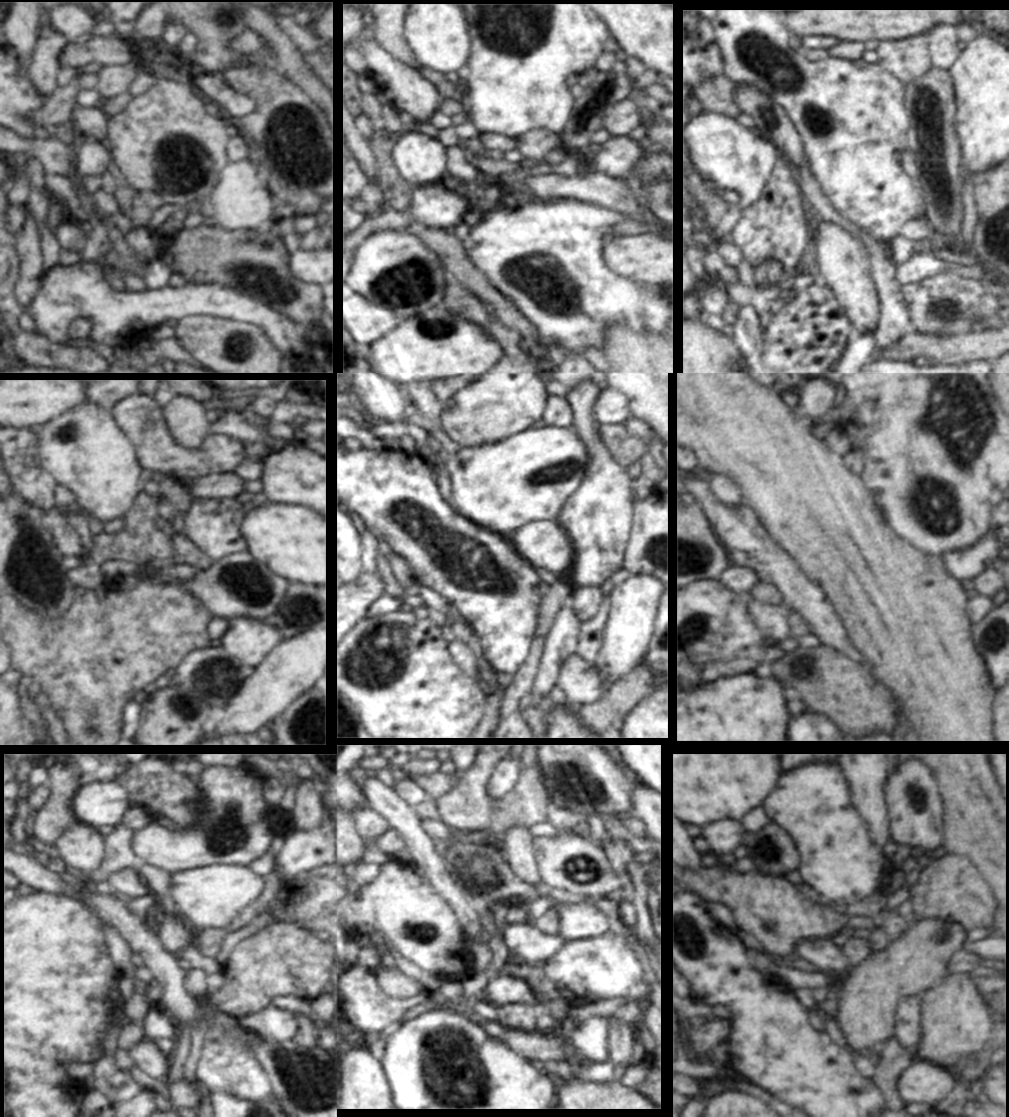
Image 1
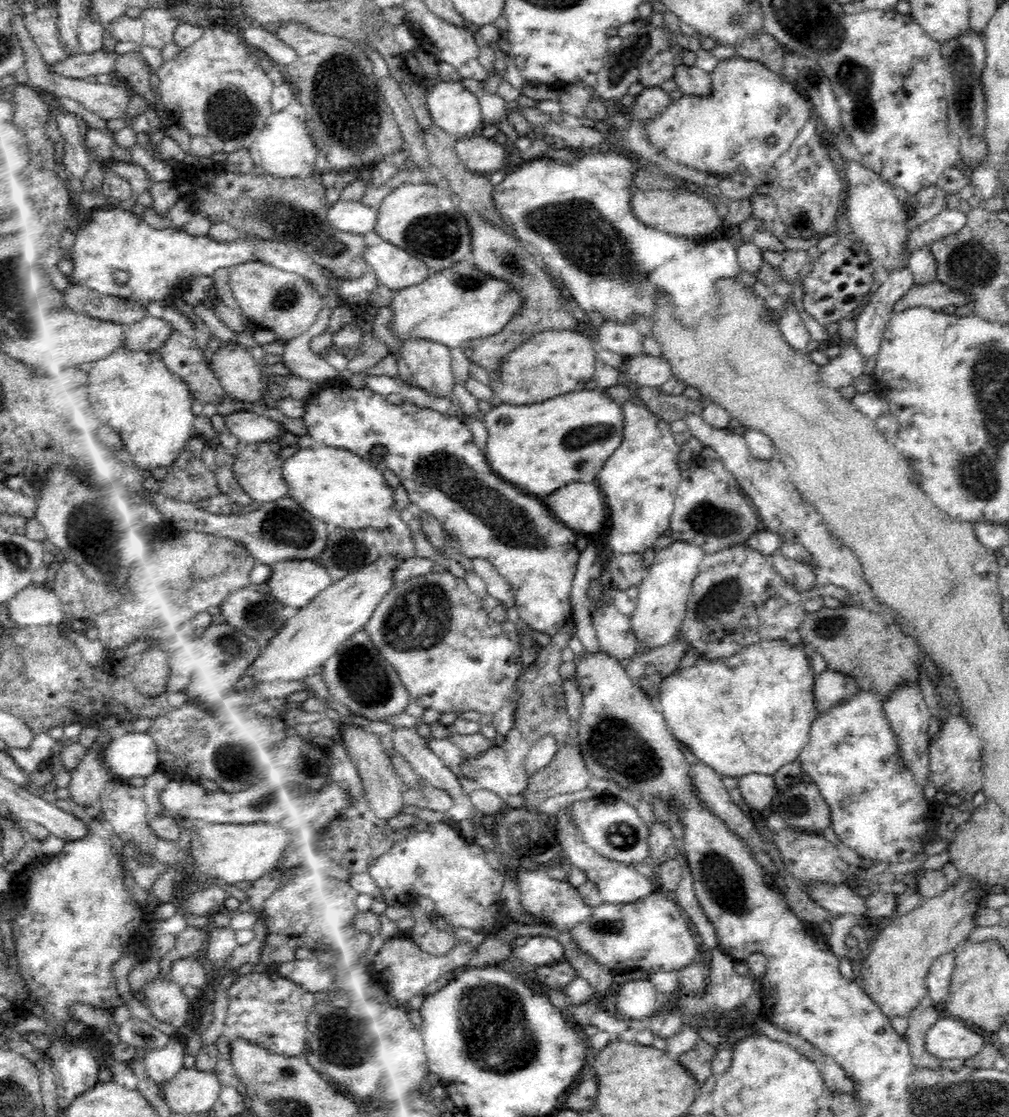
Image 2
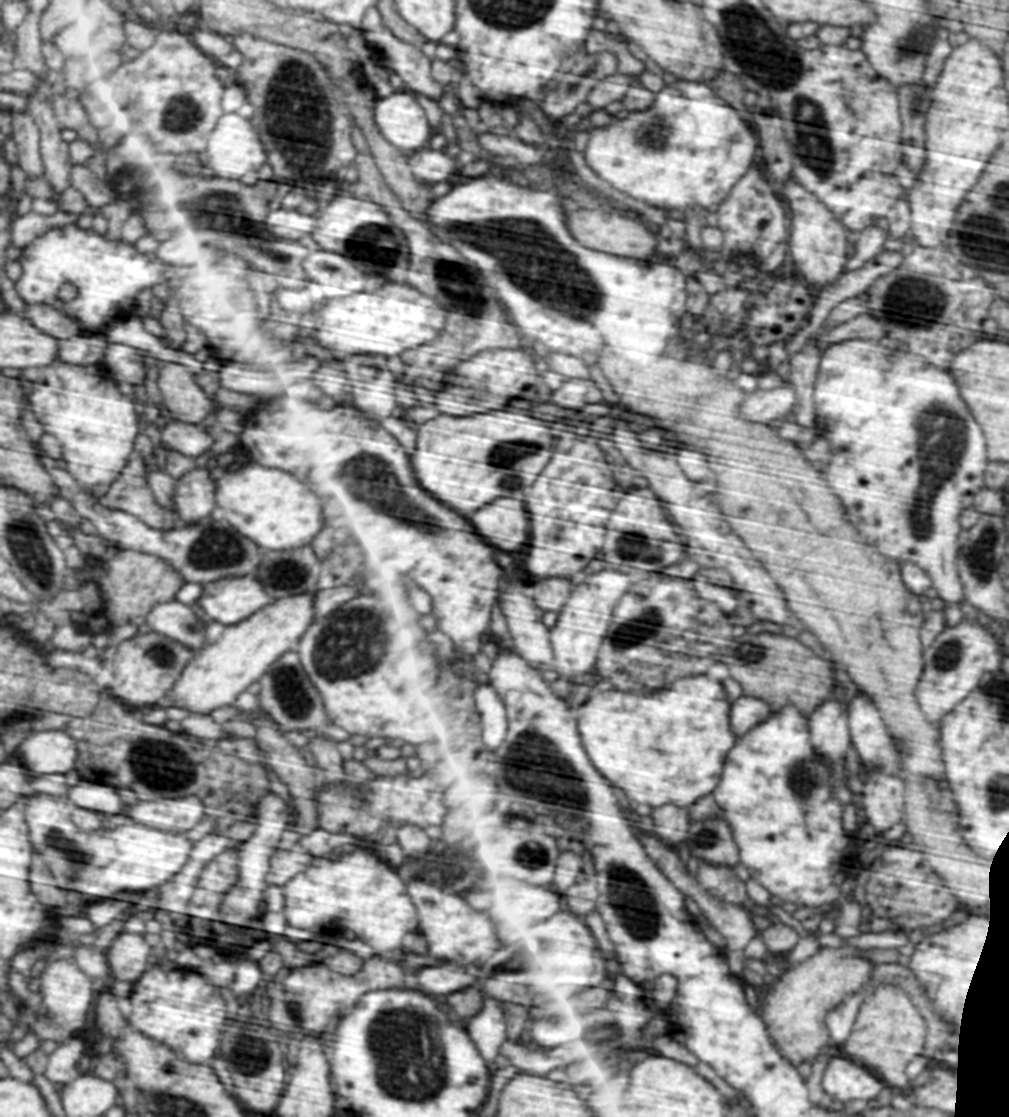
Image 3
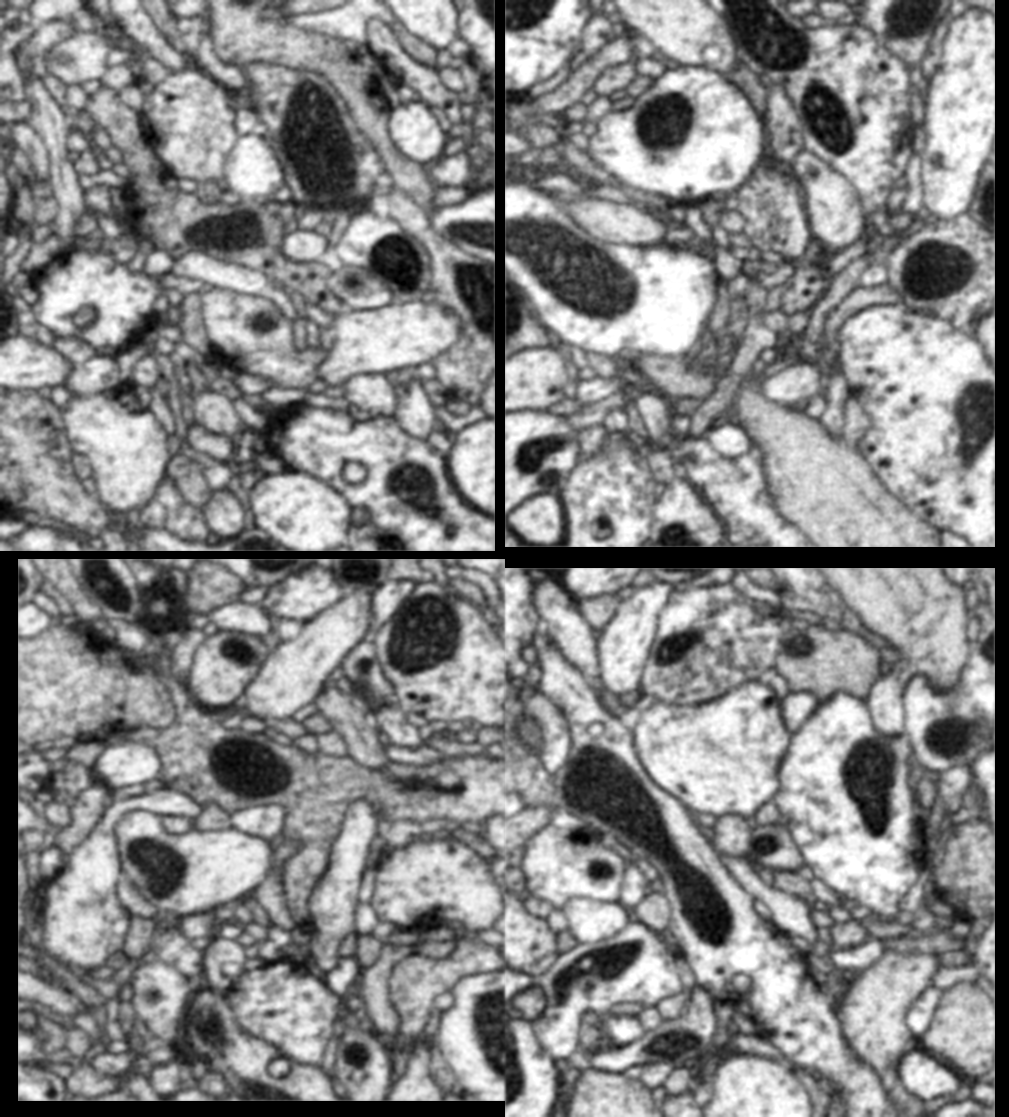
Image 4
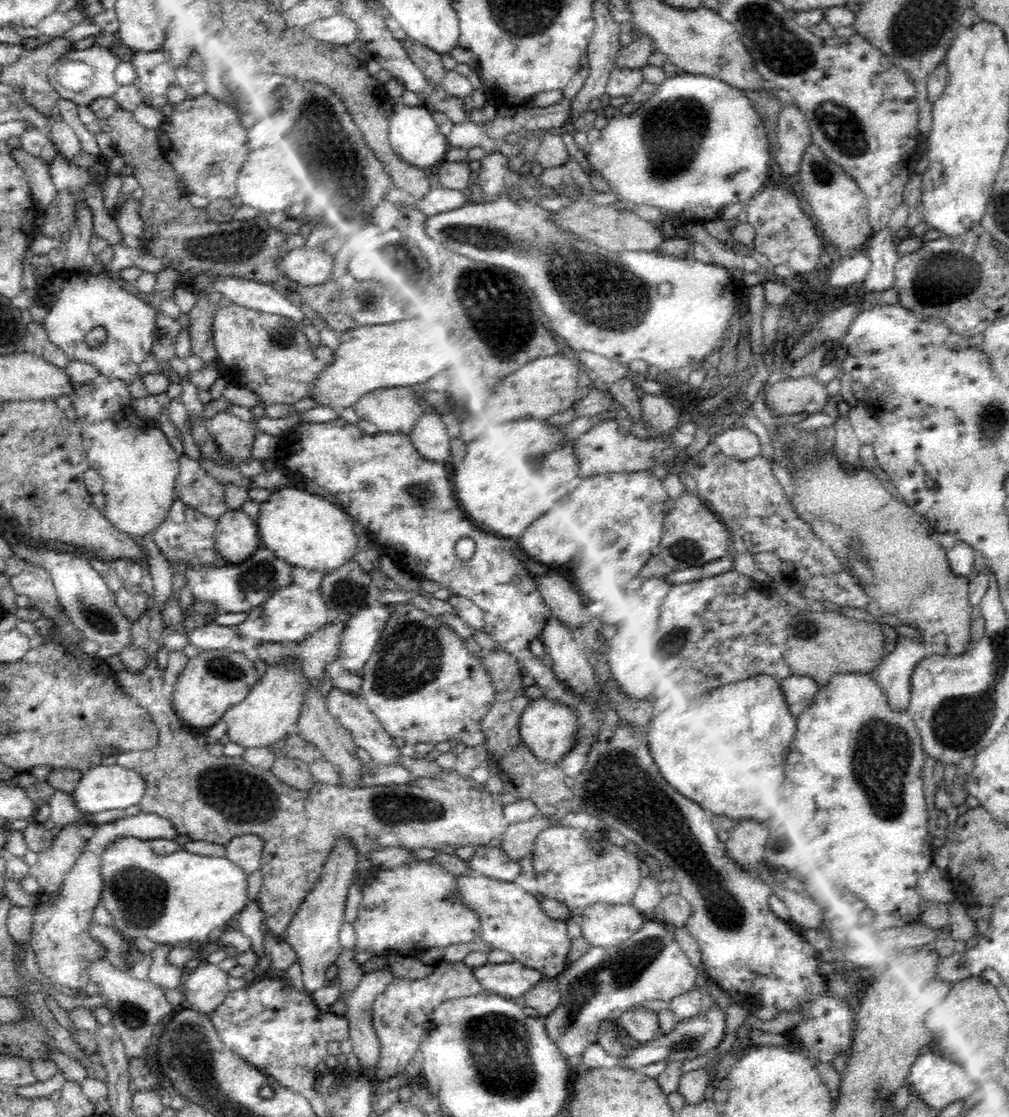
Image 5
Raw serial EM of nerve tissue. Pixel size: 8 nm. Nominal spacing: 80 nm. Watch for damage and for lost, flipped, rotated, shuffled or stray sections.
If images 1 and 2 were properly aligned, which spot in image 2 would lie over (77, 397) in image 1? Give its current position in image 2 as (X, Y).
(129, 336)

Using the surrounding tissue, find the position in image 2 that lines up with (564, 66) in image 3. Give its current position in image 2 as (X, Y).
(609, 49)

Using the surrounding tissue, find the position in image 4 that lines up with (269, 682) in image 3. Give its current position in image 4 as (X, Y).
(349, 674)

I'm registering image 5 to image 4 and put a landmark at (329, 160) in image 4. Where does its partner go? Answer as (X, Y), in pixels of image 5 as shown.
(334, 163)

